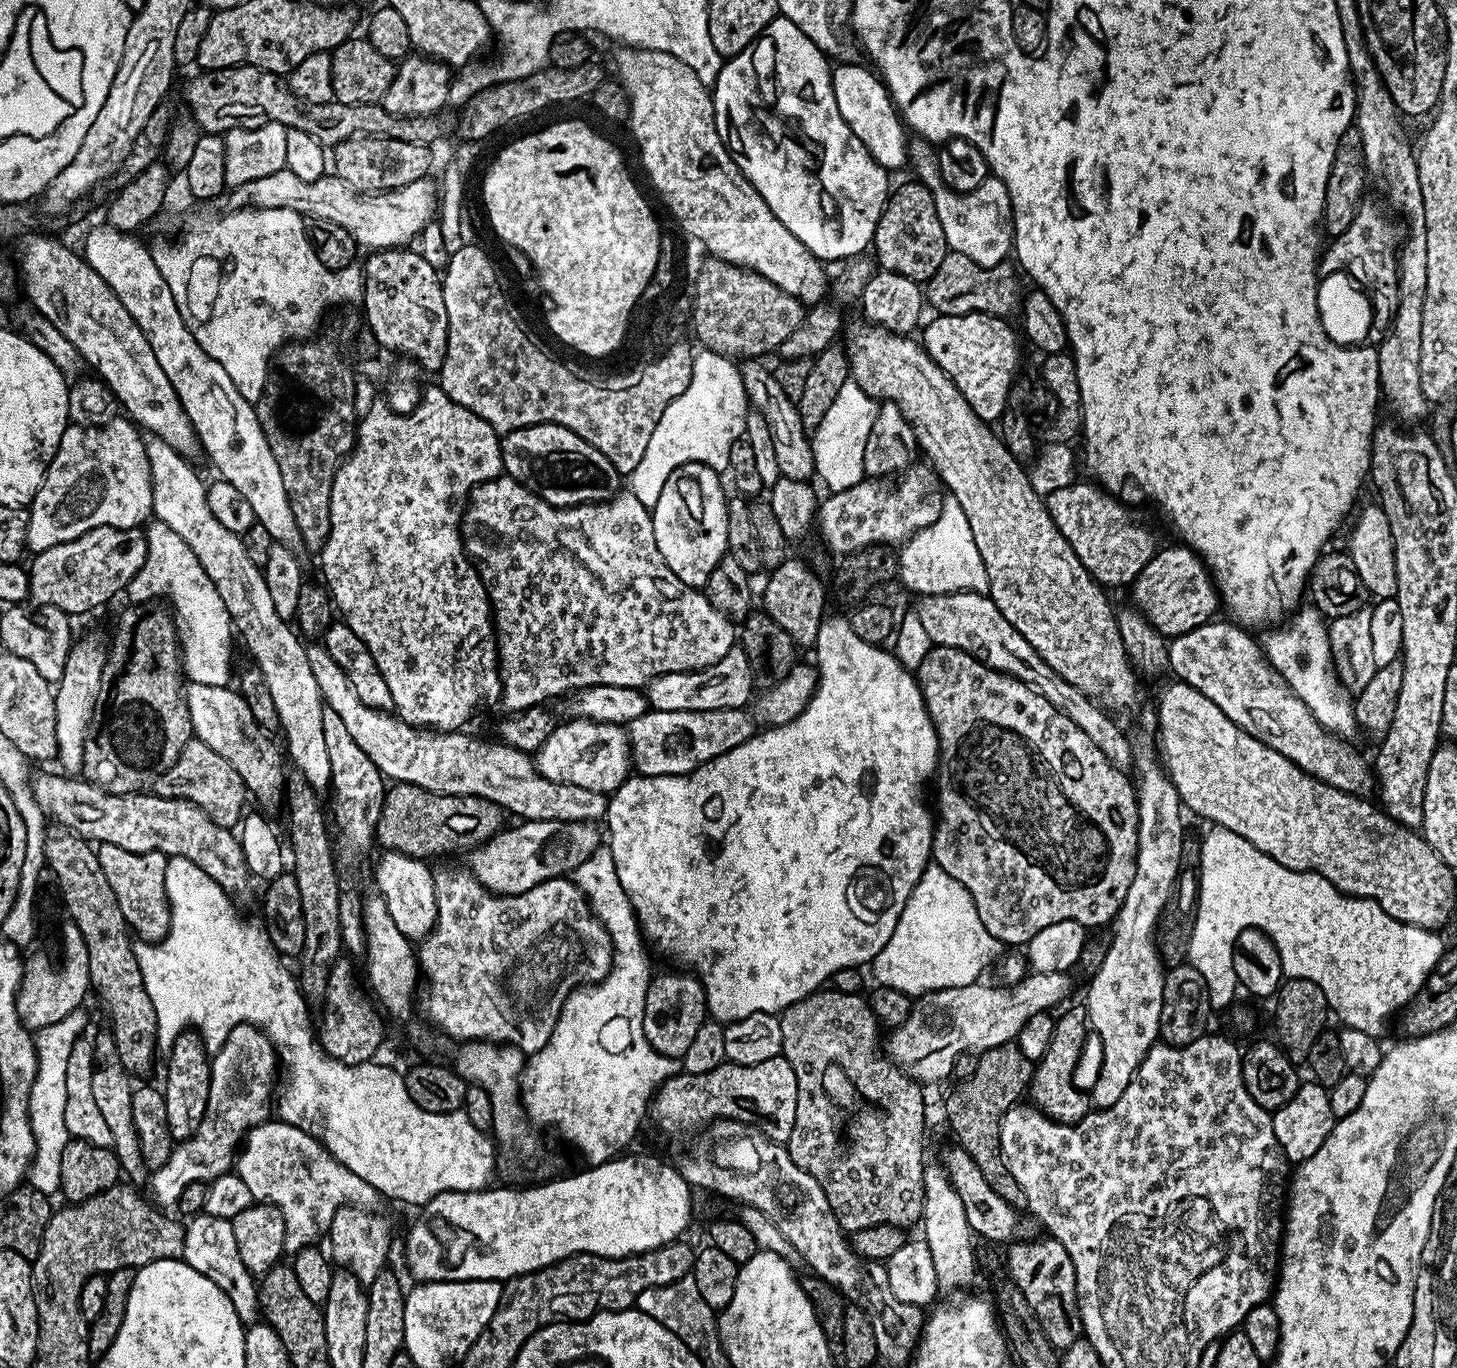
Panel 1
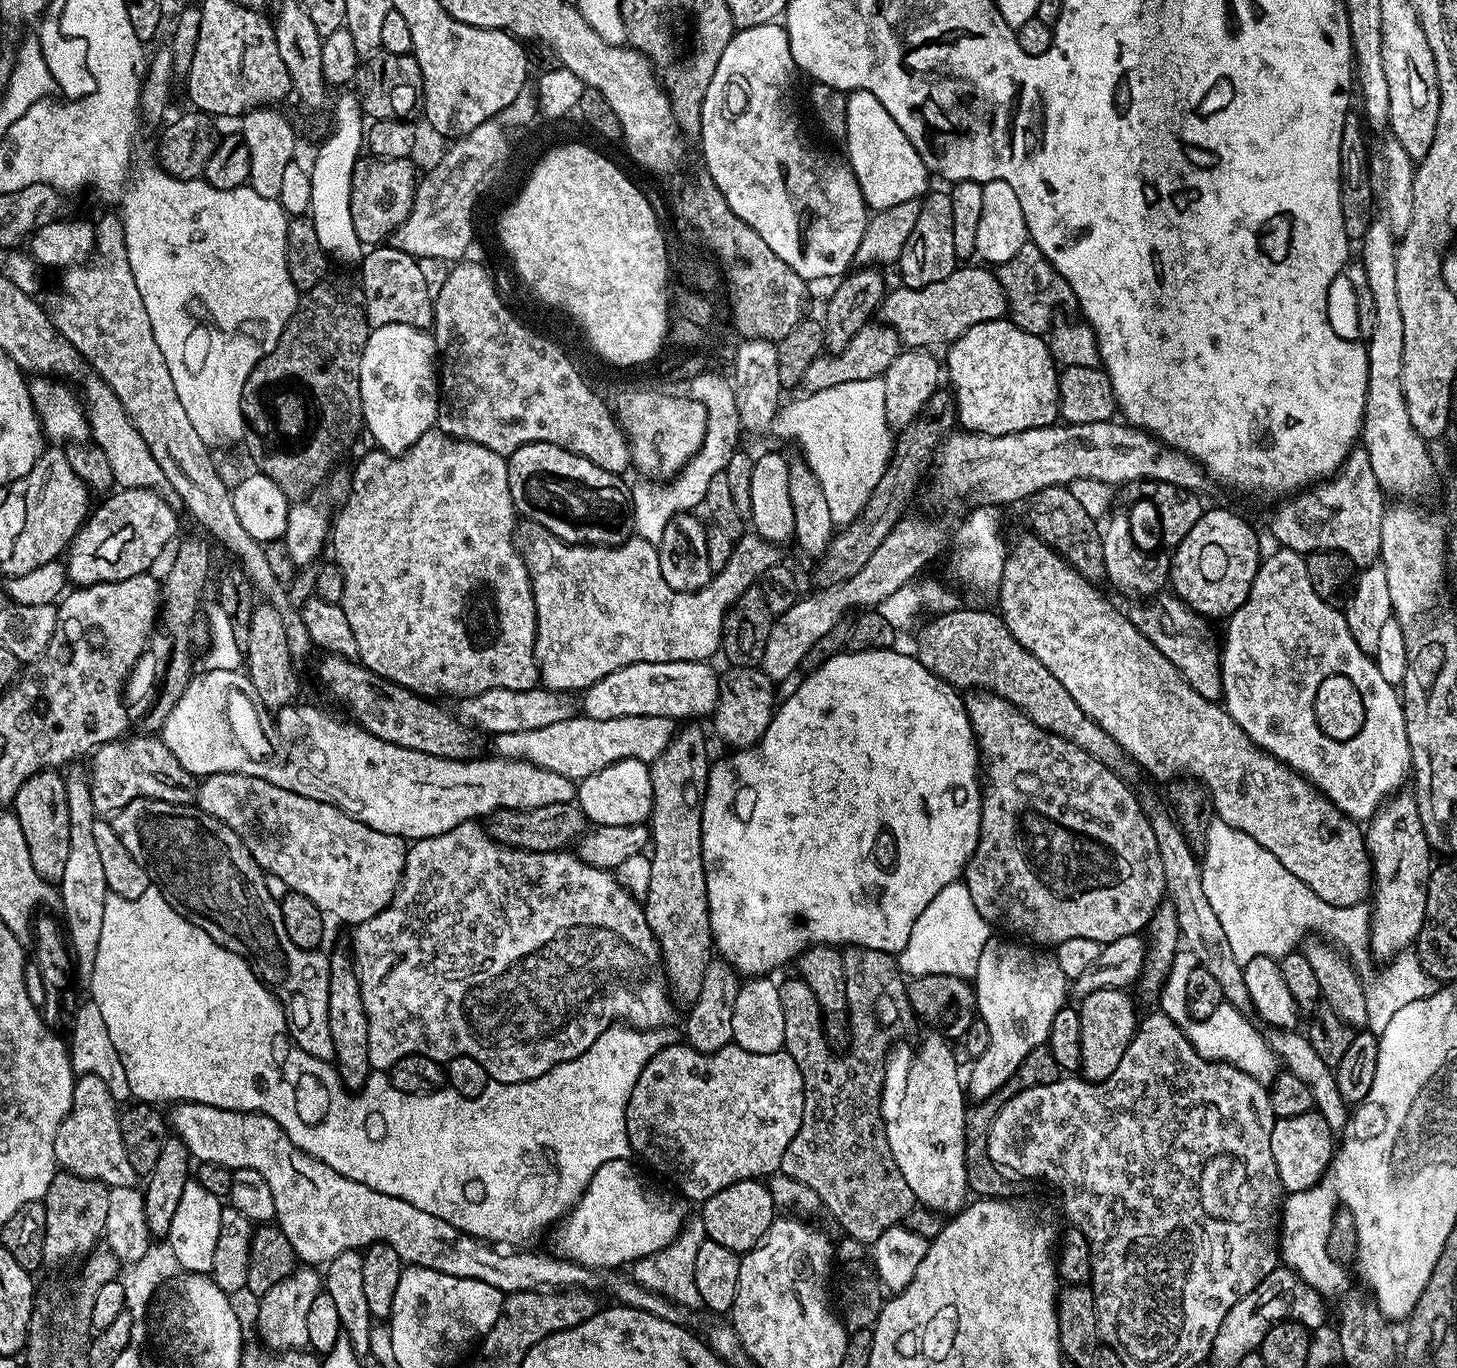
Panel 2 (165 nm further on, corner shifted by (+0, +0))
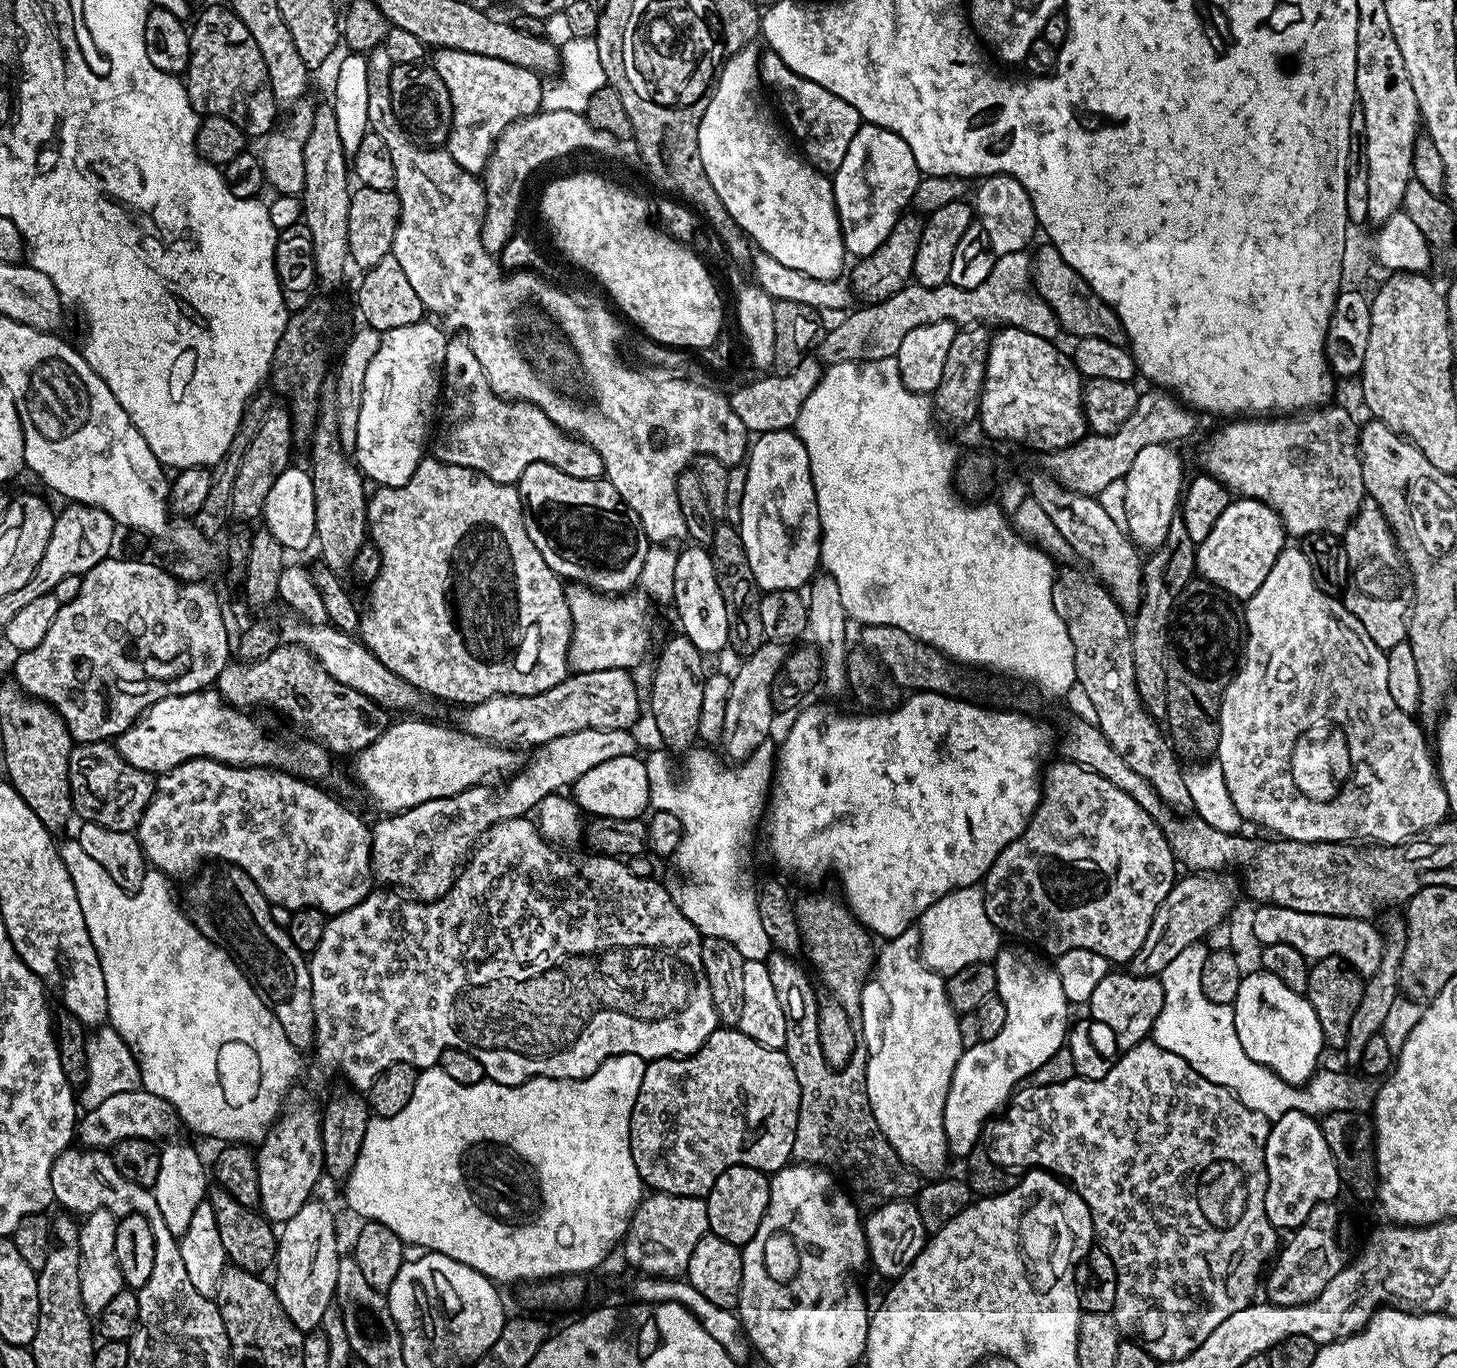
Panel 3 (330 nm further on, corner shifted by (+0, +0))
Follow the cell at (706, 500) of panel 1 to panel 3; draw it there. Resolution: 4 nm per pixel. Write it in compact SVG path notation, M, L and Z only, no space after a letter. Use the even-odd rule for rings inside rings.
M688 546L679 549L674 562L674 594L676 616L680 619L679 631L699 652L725 651L728 648L728 619L726 602L722 602L722 590L718 590L718 578L714 574L714 562L711 551L704 546Z

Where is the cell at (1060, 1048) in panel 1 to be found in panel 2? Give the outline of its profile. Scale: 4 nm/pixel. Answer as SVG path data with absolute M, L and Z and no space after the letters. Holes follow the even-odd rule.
M1107 988L1094 990L1094 994L1086 994L1079 1001L1078 1011L1082 1022L1082 1062L1079 1071L1083 1079L1089 1082L1110 1078L1110 1074L1118 1070L1122 1054L1126 1054L1132 1037L1136 1035L1138 1015L1128 994L1122 988Z

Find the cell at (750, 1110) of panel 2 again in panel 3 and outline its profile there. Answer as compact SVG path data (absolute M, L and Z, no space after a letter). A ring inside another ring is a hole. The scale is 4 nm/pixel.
M717 1026L706 1038L706 1042L692 1056L664 1056L660 1060L645 1063L642 1074L642 1086L638 1086L638 1098L634 1102L634 1110L630 1118L630 1150L634 1154L634 1166L638 1166L640 1179L649 1189L675 1196L707 1197L708 1191L718 1182L718 1174L722 1174L730 1166L750 1166L765 1174L775 1174L781 1168L788 1167L792 1160L794 1134L798 1126L798 1110L800 1109L800 1087L794 1074L794 1066L787 1052L779 1048L767 1048L754 1038L741 1032L739 1027Z

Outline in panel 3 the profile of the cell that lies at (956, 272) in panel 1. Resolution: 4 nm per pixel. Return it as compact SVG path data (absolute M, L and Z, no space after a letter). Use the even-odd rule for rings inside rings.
M1041 244L1040 253L1034 256L1032 283L1036 286L1036 293L1048 303L1050 310L1054 310L1061 329L1067 335L1069 332L1072 338L1106 338L1106 342L1127 345L1128 335L1115 310L1094 294L1082 274L1078 274L1062 254L1058 254L1053 244Z

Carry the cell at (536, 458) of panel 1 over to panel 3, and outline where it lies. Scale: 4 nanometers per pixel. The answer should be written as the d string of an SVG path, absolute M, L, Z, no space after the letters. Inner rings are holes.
M534 462L522 470L518 491L526 534L530 534L530 542L538 546L538 554L542 554L546 566L550 566L557 576L568 582L586 584L605 594L628 594L639 585L642 562L646 562L650 541L640 519L632 513L622 494L614 490L607 478L570 478L570 474L546 462Z

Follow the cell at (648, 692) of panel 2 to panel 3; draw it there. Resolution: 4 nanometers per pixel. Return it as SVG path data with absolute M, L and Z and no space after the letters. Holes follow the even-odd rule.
M627 668L572 672L558 686L529 696L492 696L465 707L463 731L513 750L539 746L578 730L631 729L642 715L640 692Z

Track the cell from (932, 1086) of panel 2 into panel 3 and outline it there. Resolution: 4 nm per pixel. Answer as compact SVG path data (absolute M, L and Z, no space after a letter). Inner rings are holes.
M913 926L902 934L891 937L881 943L874 965L874 980L880 983L884 996L888 999L888 1017L884 1020L884 1029L880 1032L880 1045L868 1058L866 1066L866 1094L870 1110L878 1122L878 1130L894 1146L898 1158L921 1178L936 1178L950 1161L944 1111L946 1094L954 1078L960 1056L964 1053L964 1043L960 1033L960 1016L948 997L948 985L945 977L933 968L927 968L920 959L920 929Z

